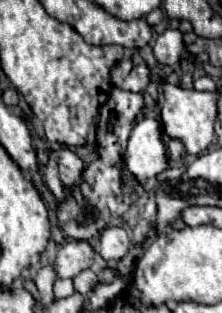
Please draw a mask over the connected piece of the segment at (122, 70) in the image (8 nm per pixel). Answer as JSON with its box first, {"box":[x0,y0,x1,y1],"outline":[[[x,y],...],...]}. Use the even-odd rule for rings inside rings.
{"box":[111,59,132,87],"outline":[[[130,59],[121,60],[111,70],[111,83],[117,87],[121,86],[131,70],[132,61]]]}

